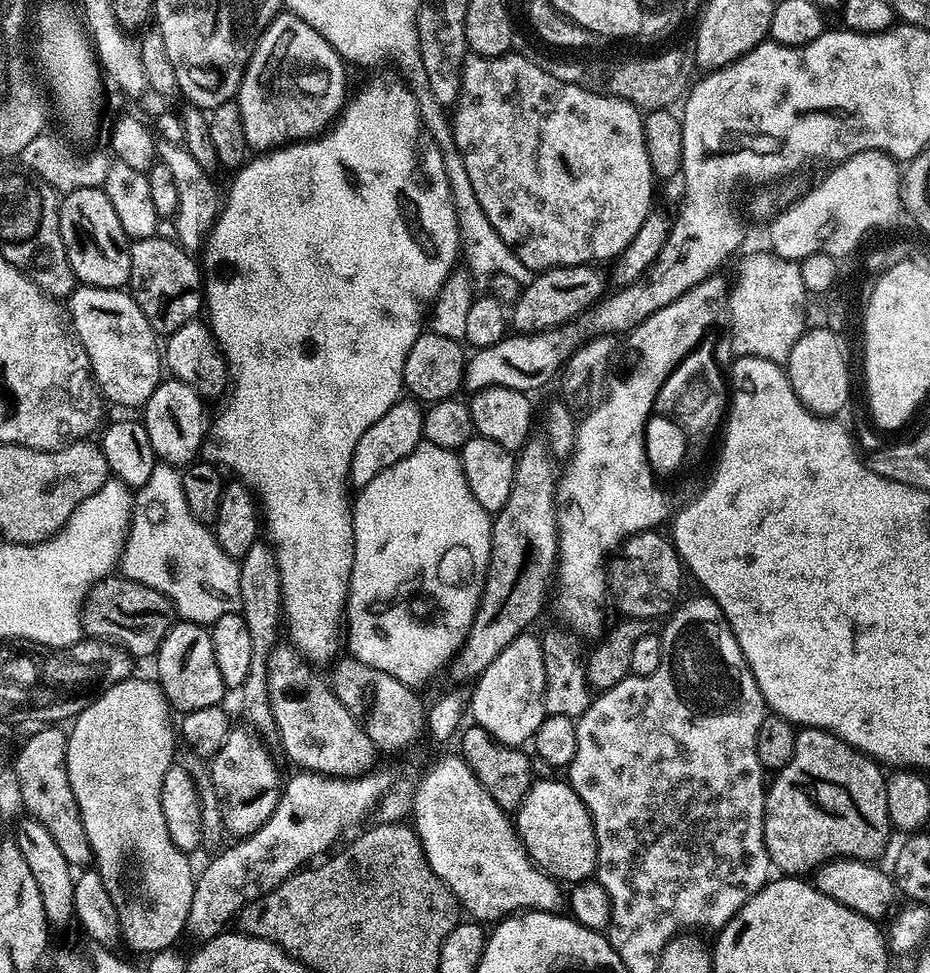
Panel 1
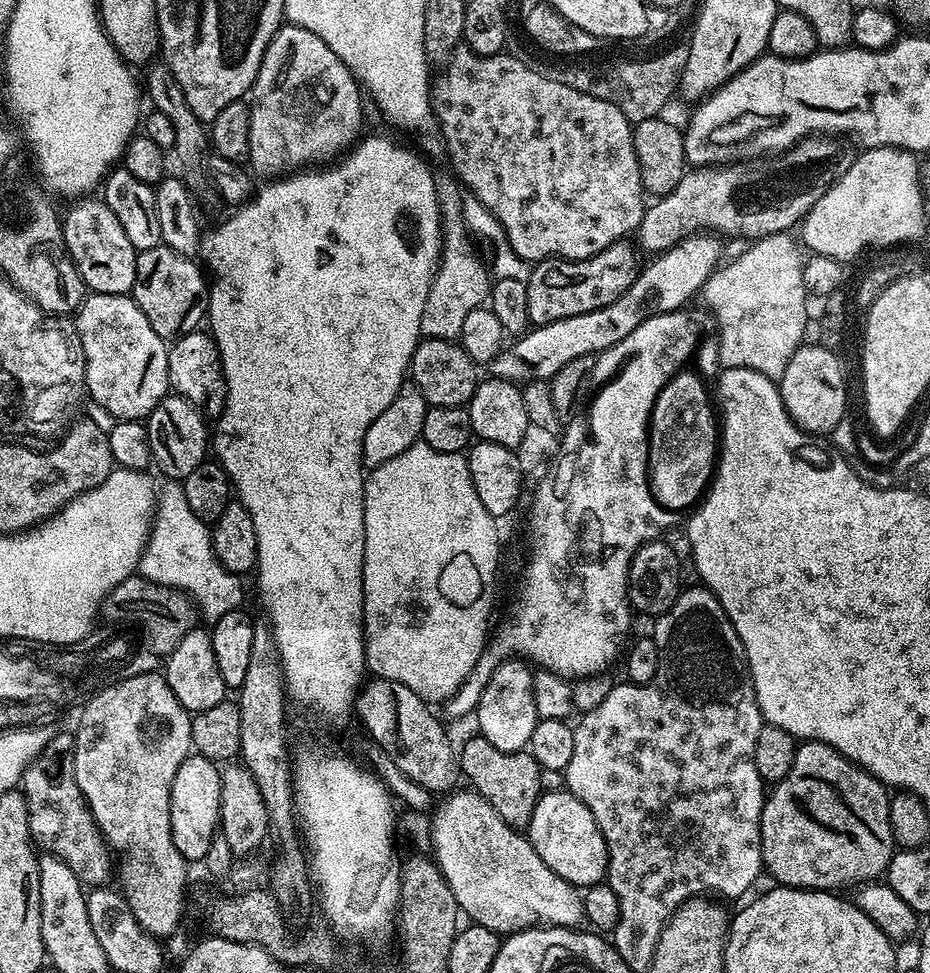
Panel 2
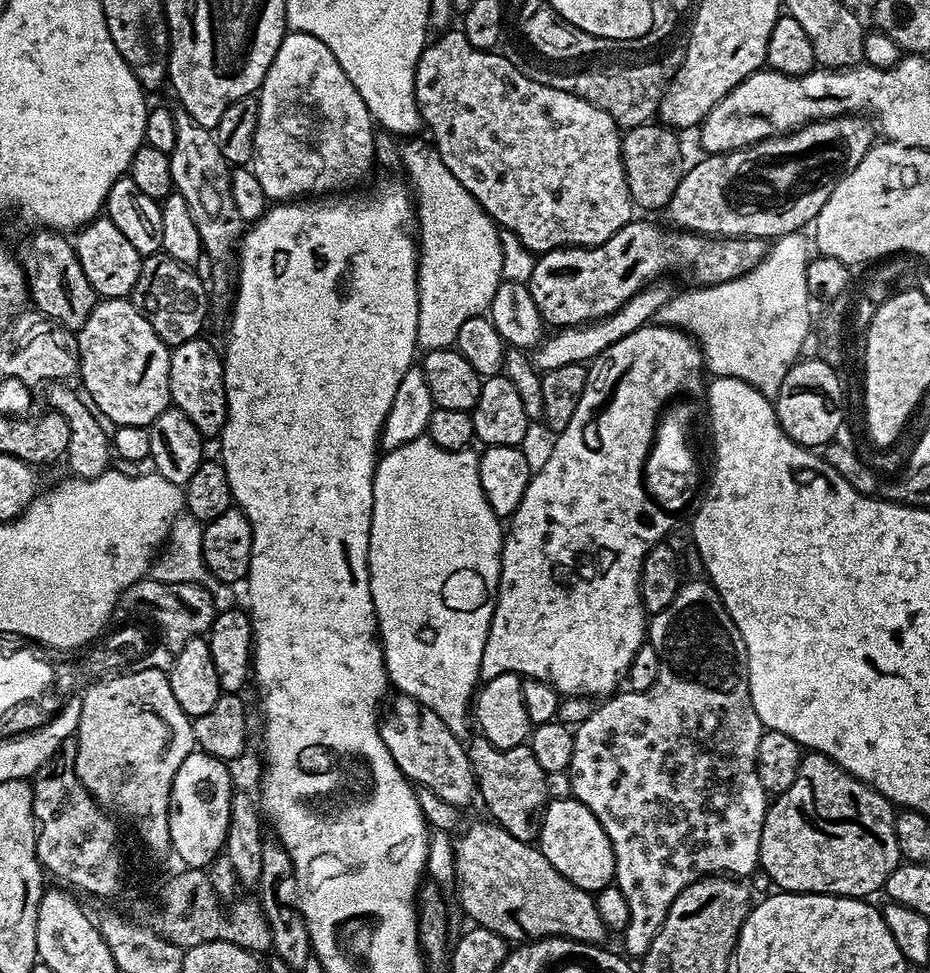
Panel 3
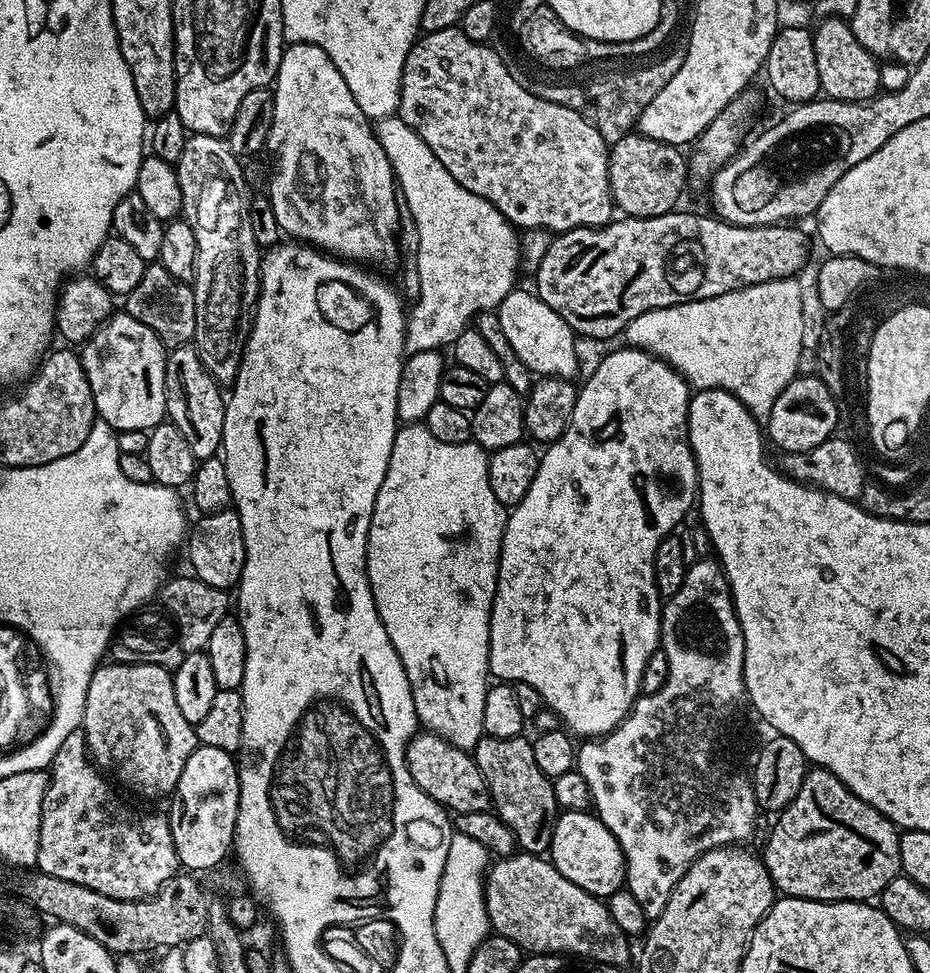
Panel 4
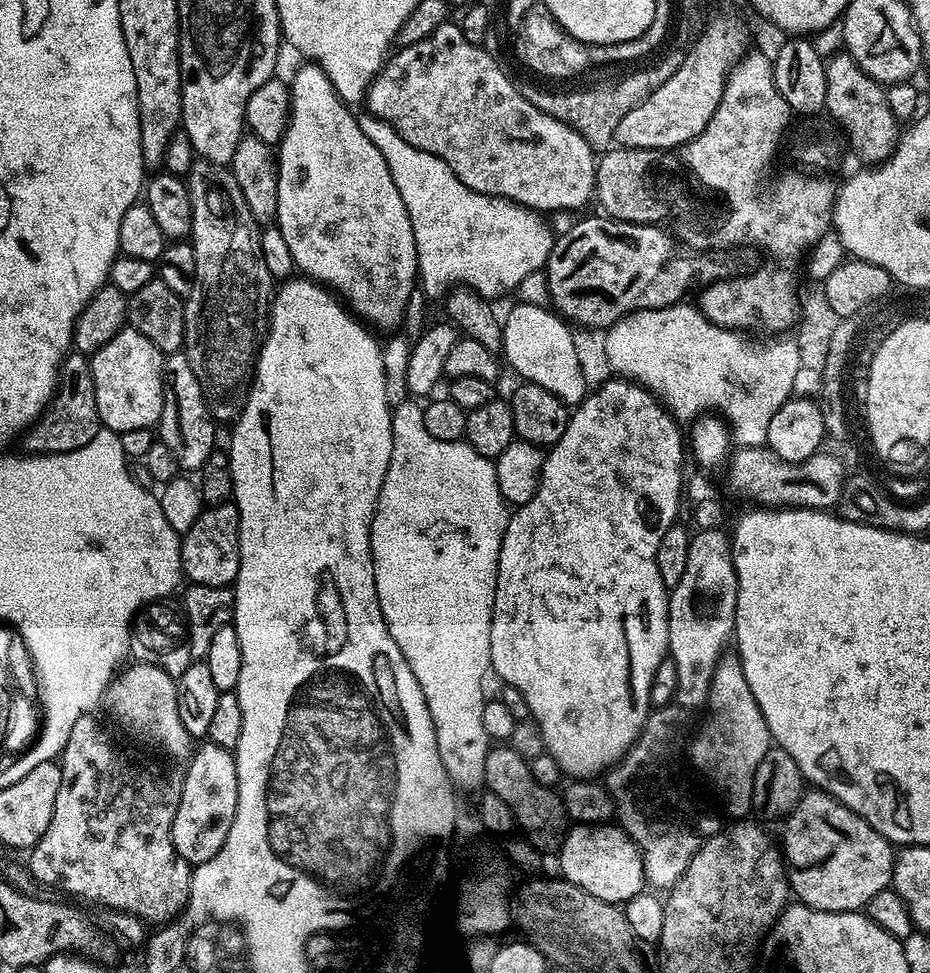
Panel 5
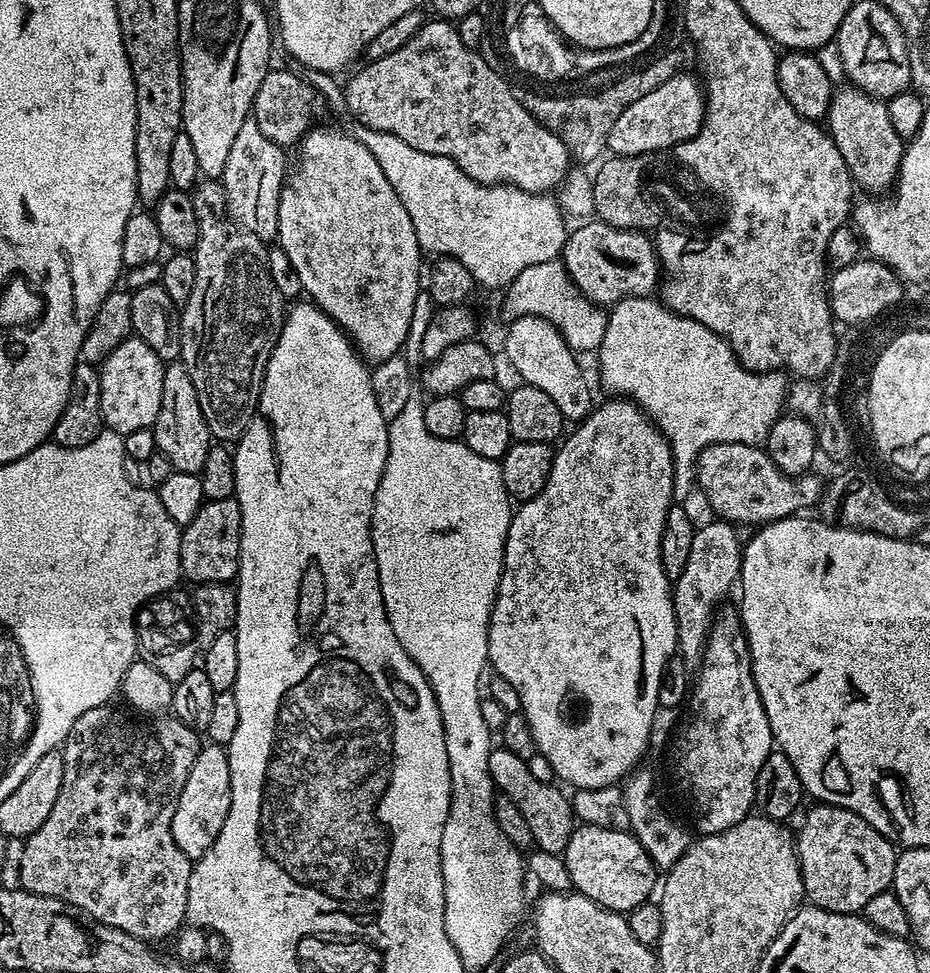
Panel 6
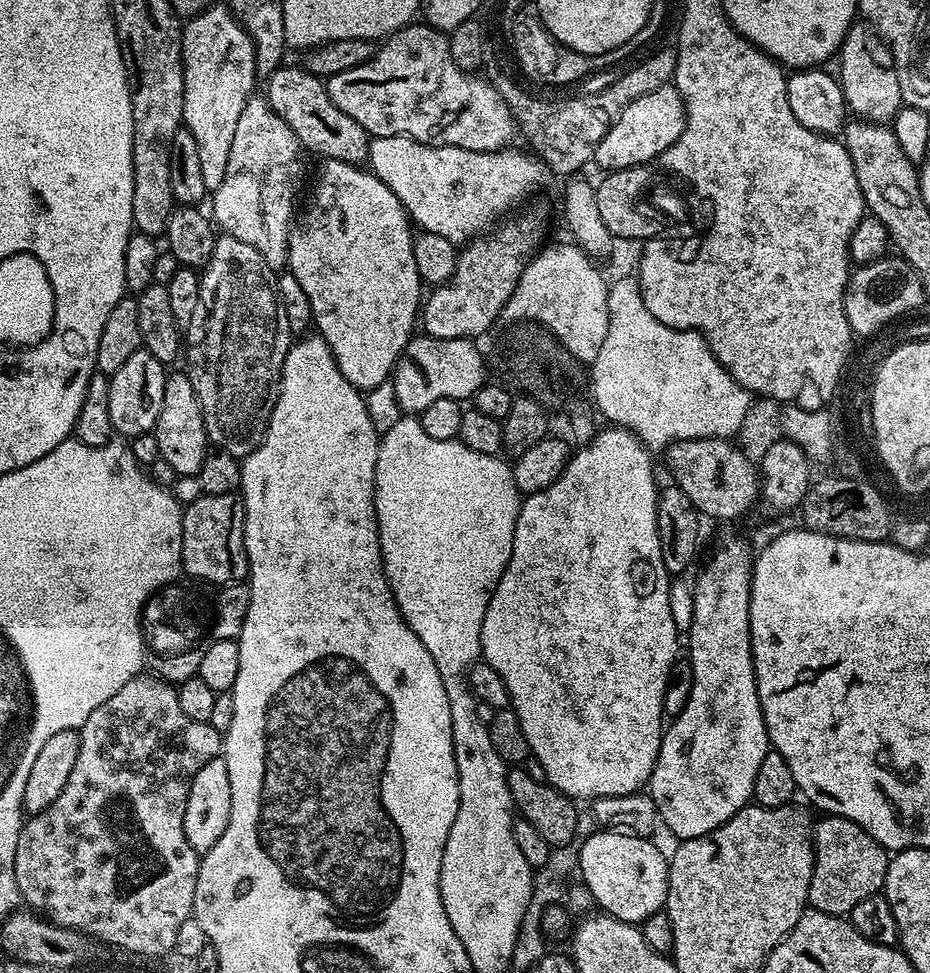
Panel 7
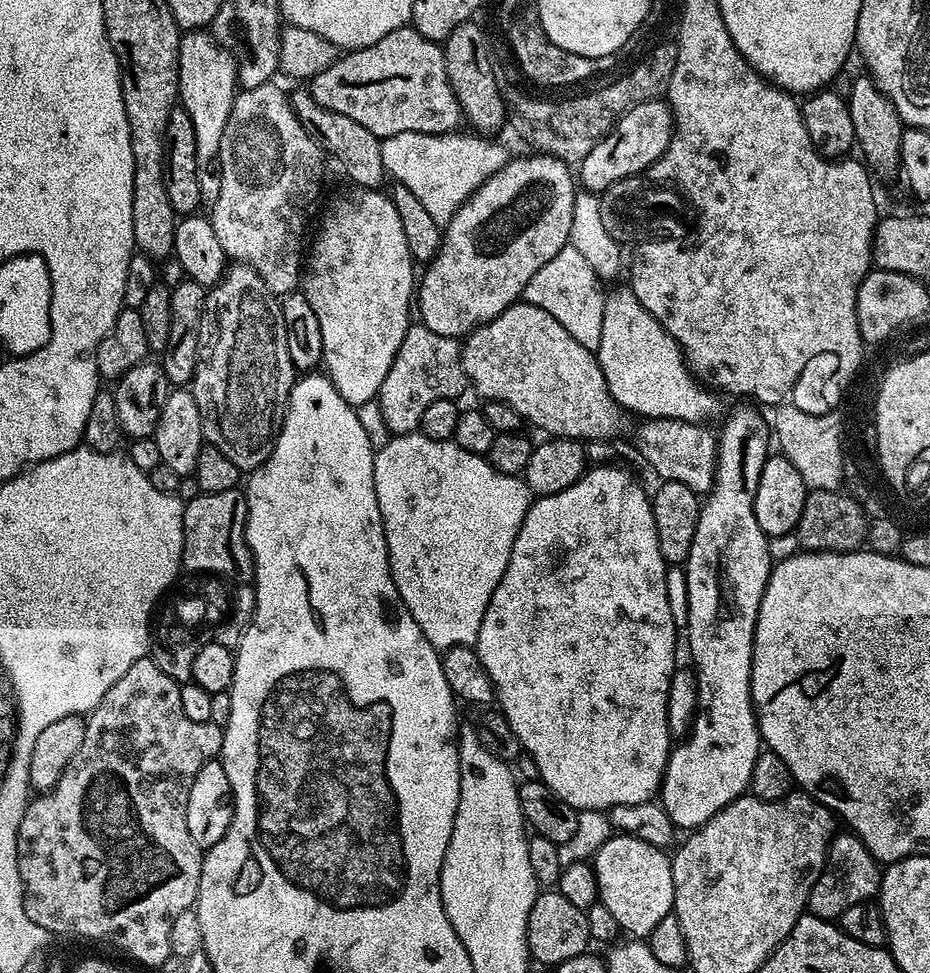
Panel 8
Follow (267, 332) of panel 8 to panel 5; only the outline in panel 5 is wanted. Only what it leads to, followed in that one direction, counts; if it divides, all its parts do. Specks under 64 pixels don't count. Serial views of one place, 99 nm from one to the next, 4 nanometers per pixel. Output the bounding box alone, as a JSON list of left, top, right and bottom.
[182,158,274,422]

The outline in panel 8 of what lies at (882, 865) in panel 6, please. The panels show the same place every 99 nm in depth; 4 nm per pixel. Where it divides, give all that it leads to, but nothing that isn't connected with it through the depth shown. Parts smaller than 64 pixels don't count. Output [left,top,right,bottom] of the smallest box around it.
[807,830,881,921]

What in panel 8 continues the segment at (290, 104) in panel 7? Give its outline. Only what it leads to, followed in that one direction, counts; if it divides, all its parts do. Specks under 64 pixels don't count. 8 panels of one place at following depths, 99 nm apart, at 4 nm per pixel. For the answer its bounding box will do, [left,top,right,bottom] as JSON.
[290,91,386,189]

